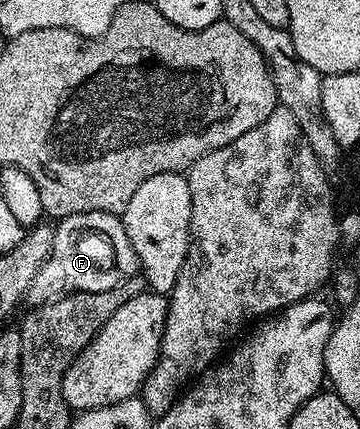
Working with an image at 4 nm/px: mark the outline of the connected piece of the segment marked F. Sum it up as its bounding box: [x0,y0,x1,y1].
[25,211,140,306]

